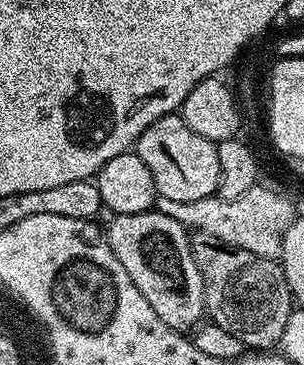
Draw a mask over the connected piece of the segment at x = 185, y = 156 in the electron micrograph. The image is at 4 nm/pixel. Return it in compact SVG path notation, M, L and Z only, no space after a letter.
M181 113L165 114L160 116L160 120L148 124L132 150L140 156L140 160L144 160L148 172L152 172L158 198L187 202L217 195L220 184L220 156L217 145L192 132L192 128L184 124Z

